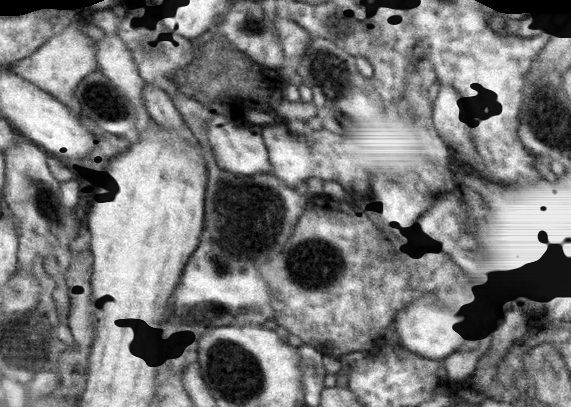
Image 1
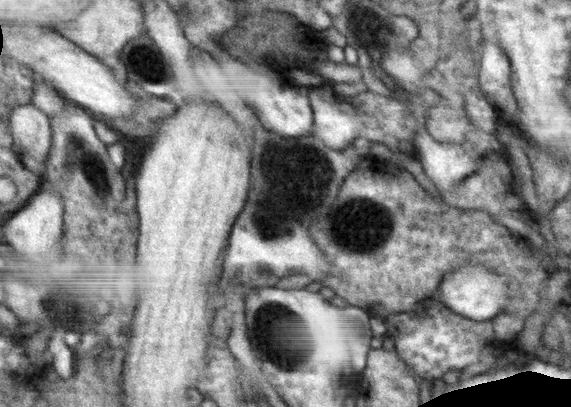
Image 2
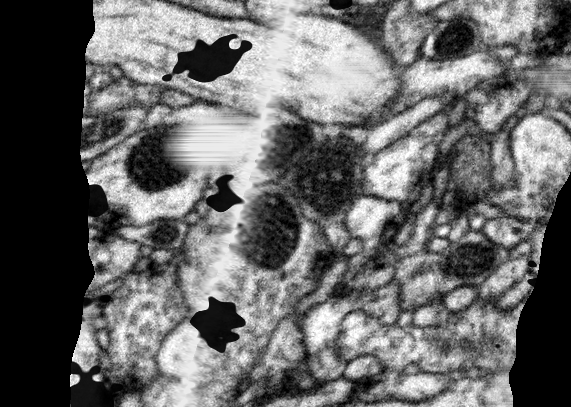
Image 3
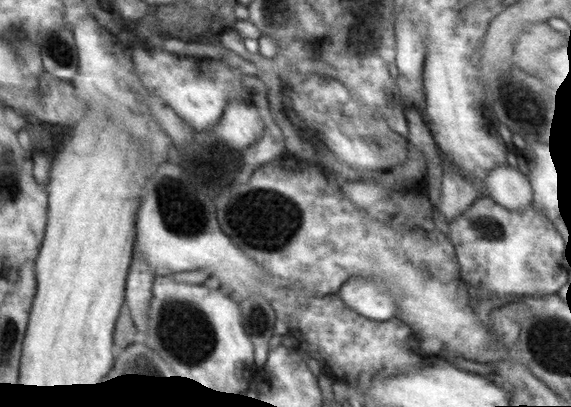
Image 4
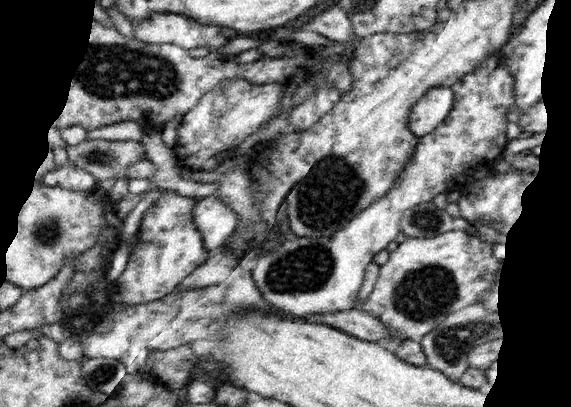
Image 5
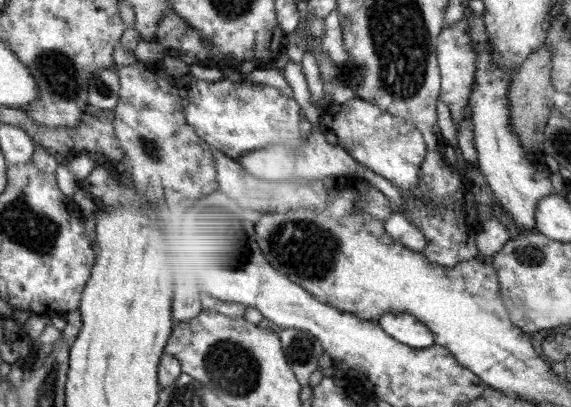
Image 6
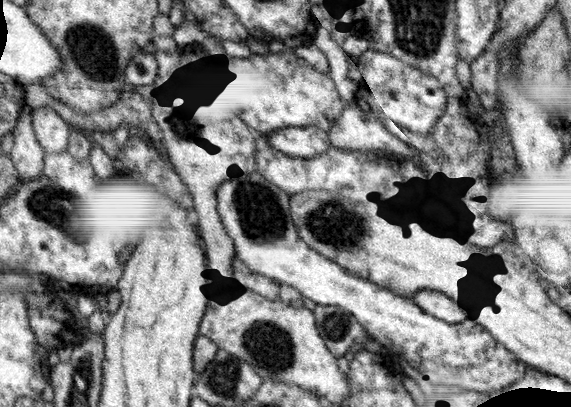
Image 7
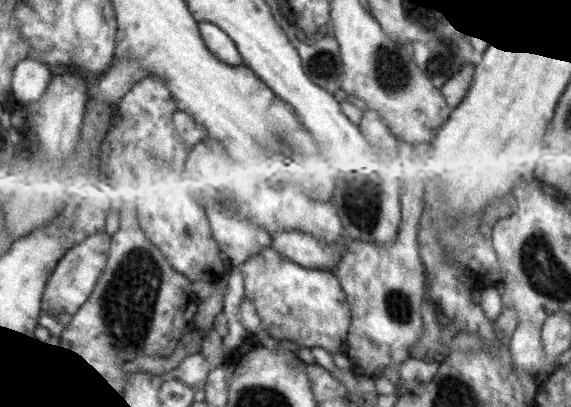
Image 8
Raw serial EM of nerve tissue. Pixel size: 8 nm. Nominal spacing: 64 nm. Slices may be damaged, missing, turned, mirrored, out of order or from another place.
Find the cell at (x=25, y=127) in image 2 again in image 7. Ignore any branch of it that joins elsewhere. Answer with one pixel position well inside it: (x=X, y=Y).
(x=27, y=155)

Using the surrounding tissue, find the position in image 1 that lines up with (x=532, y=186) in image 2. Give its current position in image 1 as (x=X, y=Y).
(x=485, y=226)

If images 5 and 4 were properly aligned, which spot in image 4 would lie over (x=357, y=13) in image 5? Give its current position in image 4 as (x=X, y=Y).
(x=469, y=222)

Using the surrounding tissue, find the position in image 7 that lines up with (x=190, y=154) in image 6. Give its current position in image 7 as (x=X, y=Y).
(x=226, y=131)

